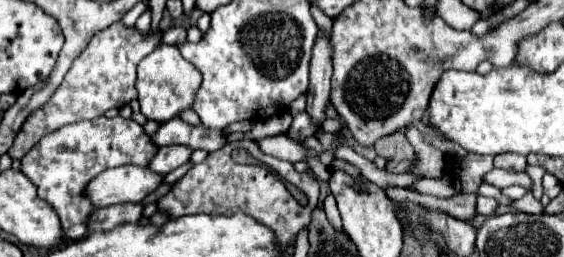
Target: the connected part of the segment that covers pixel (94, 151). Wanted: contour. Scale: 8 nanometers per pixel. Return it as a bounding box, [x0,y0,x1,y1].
[20,117,158,241]

